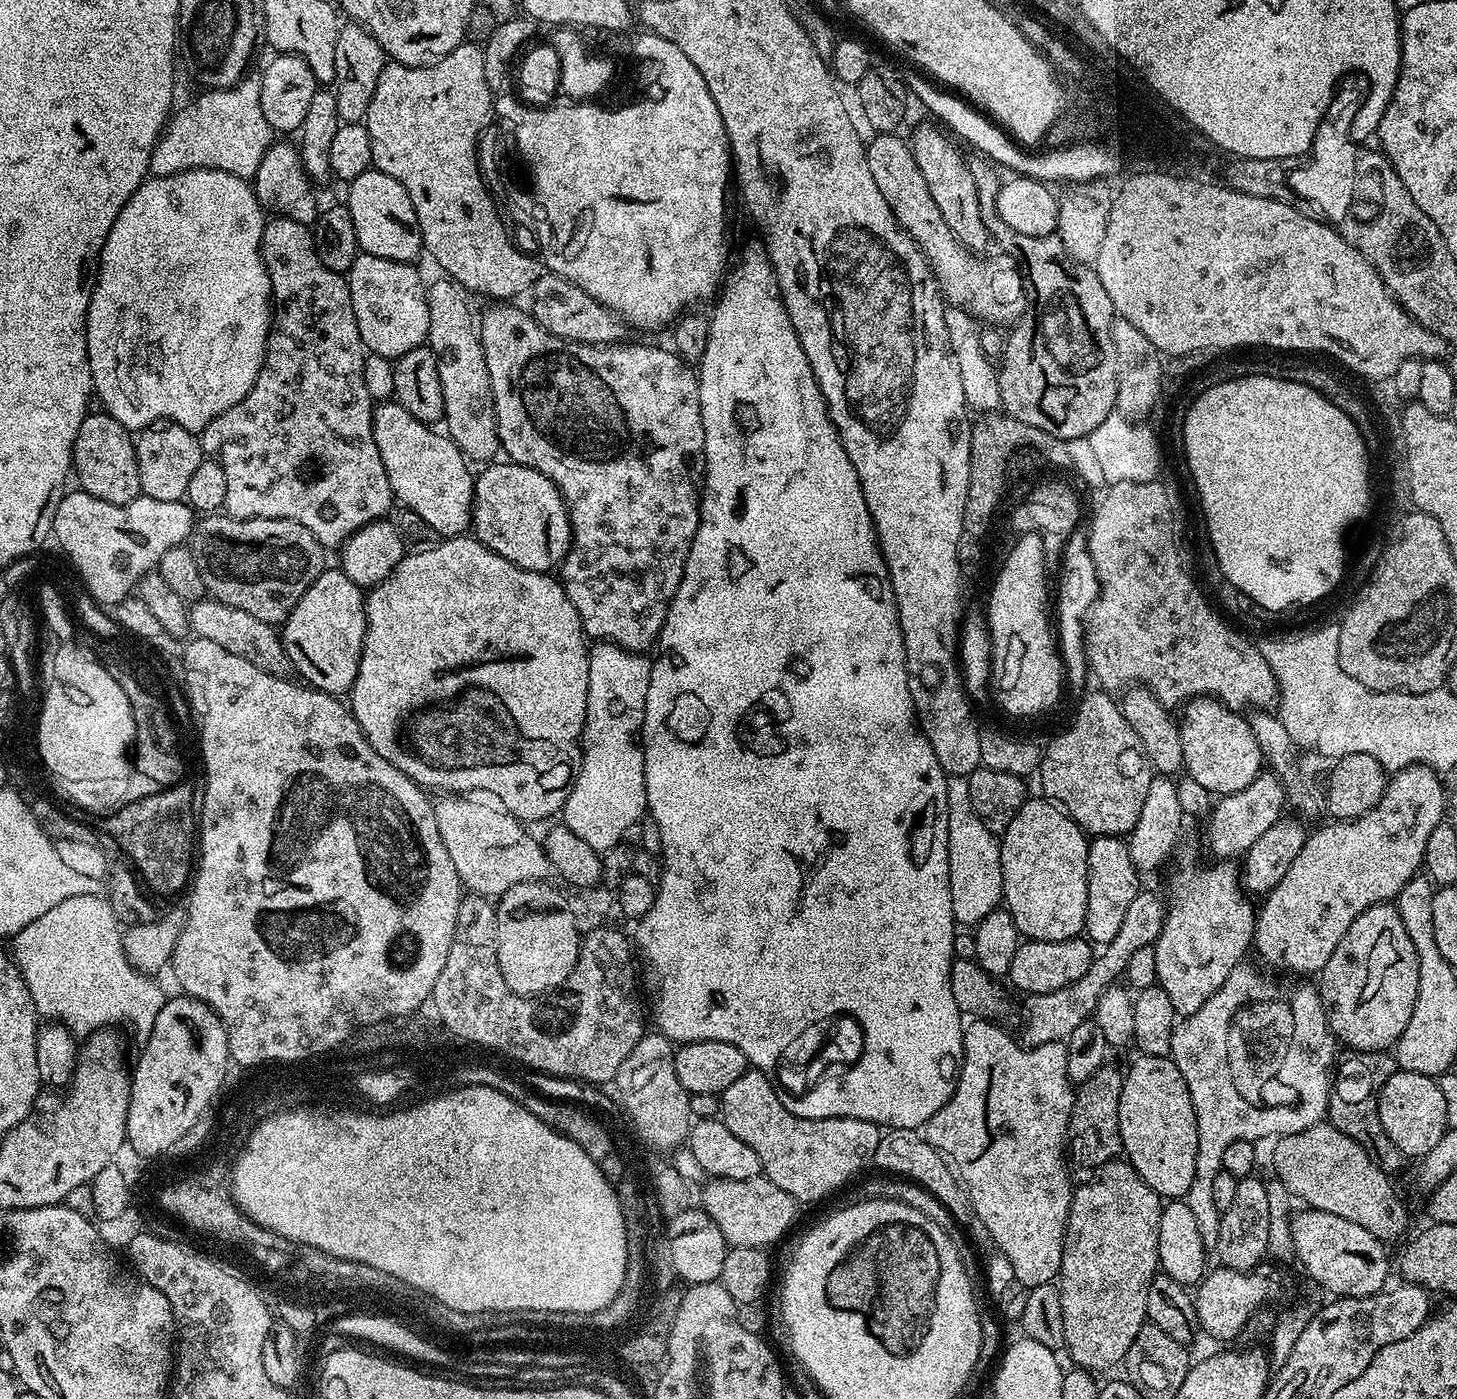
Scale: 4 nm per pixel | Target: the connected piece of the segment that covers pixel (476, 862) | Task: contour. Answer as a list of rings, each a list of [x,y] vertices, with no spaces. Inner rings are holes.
[[[444,794],[435,801],[438,834],[442,834],[442,842],[446,846],[446,854],[450,854],[450,862],[454,862],[454,870],[458,870],[461,885],[469,893],[477,896],[498,898],[510,886],[518,886],[518,882],[547,881],[548,875],[553,875],[553,867],[545,852],[545,845],[535,840],[527,832],[525,825],[511,816],[507,810],[501,808],[492,798],[480,798],[472,794]]]

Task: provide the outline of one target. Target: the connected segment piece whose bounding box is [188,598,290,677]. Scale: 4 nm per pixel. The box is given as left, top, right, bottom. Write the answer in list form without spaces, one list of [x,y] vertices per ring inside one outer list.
[[[211,598],[197,600],[188,608],[188,627],[193,637],[218,642],[222,650],[230,650],[230,654],[238,654],[238,658],[246,658],[270,674],[289,675],[288,656],[284,653],[279,631],[273,625],[262,622],[262,618],[246,614],[246,610],[234,610],[234,606],[226,606]]]

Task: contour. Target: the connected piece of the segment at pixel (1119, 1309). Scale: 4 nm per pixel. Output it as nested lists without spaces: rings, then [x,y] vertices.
[[[1117,1158],[1095,1173],[1089,1184],[1075,1189],[1068,1211],[1068,1225],[1064,1235],[1062,1266],[1058,1277],[1062,1302],[1064,1348],[1072,1355],[1071,1363],[1101,1374],[1107,1368],[1119,1365],[1130,1350],[1130,1342],[1146,1323],[1146,1294],[1150,1282],[1158,1274],[1158,1222],[1162,1198],[1132,1169],[1127,1159]]]

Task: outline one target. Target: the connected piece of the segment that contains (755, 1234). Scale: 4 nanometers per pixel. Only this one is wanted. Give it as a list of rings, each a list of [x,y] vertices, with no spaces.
[[[763,1174],[745,1180],[709,1179],[704,1186],[704,1193],[700,1196],[701,1202],[699,1201],[702,1210],[716,1223],[724,1241],[733,1248],[767,1249],[768,1244],[782,1239],[787,1234],[788,1227],[796,1220],[797,1200],[790,1194],[786,1194],[786,1190],[782,1190],[782,1186],[774,1186],[774,1182],[770,1182]]]

